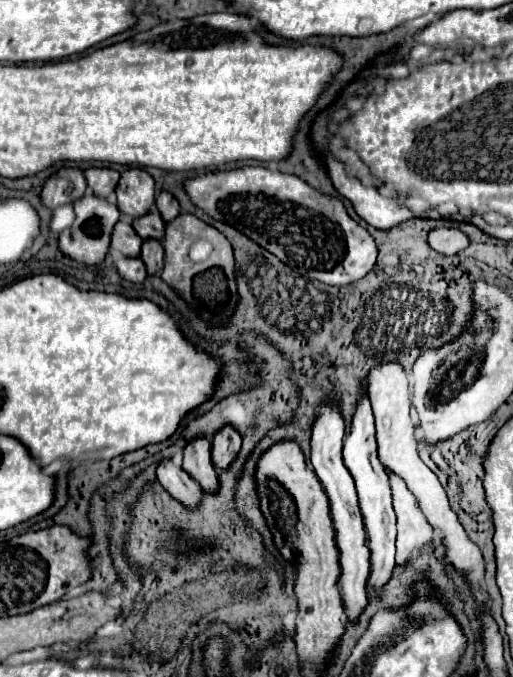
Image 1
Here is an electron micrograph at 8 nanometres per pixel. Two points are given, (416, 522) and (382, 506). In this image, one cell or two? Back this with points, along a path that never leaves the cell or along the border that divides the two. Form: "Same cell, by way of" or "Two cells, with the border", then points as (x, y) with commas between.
Two cells, with the border (387, 469), (394, 512), (397, 518), (397, 540), (395, 543), (397, 552), (395, 559), (398, 564)

